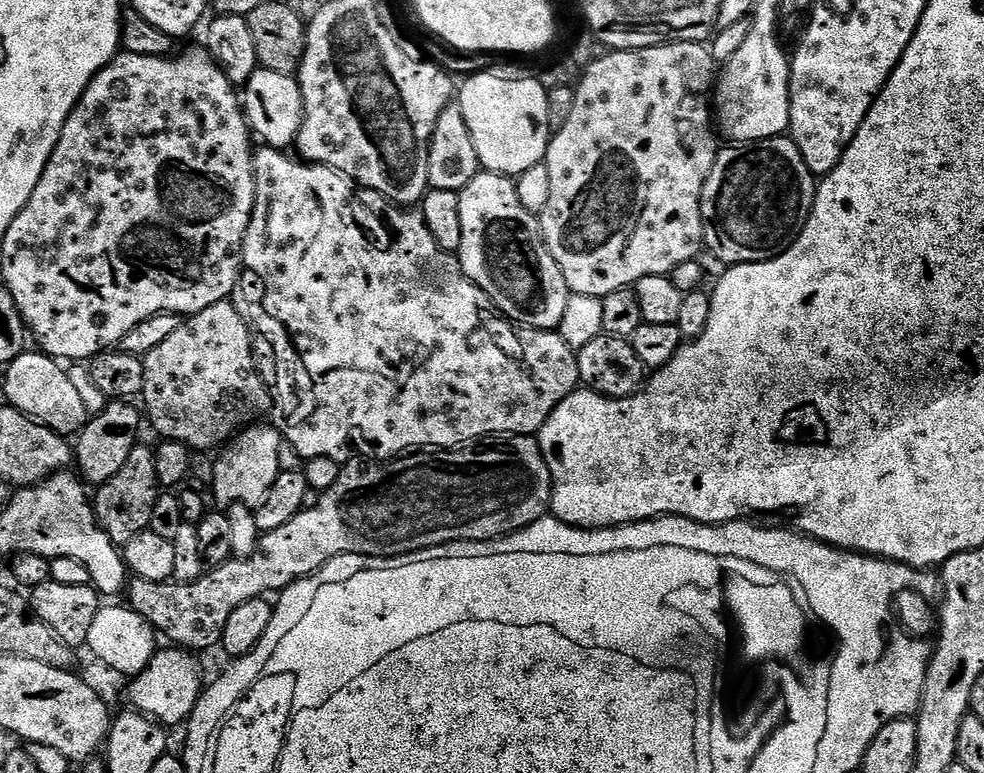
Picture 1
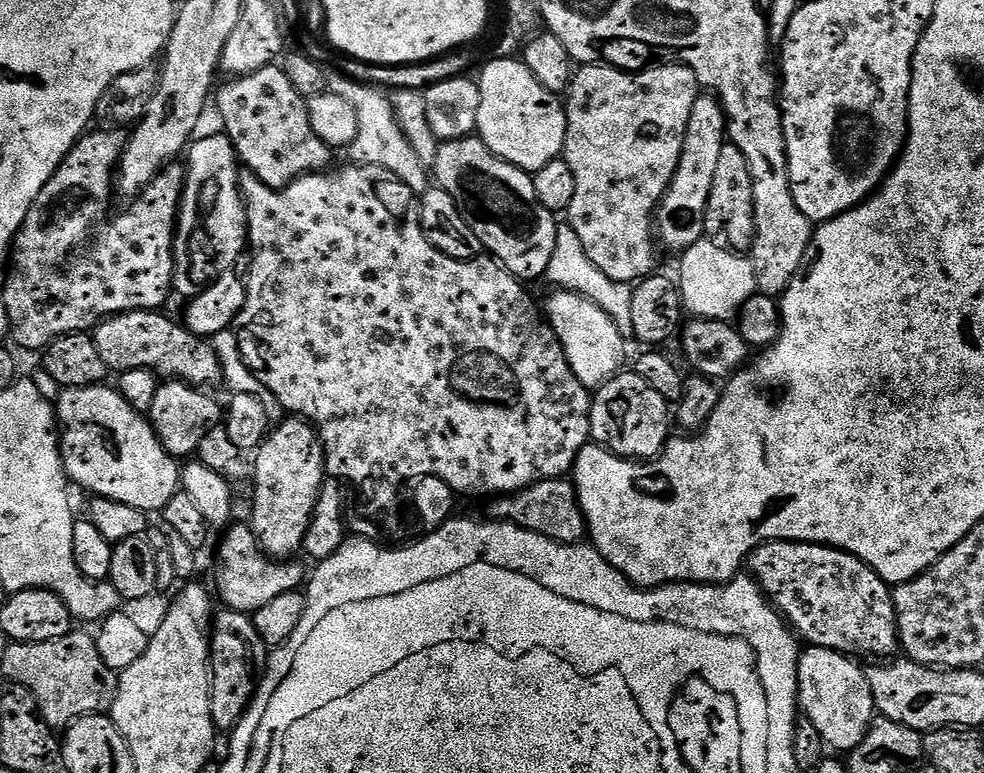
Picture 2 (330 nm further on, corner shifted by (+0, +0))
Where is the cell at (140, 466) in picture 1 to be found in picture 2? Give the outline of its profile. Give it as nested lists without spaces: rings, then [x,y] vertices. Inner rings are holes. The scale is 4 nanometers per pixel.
[[[165,379],[158,386],[158,394],[154,394],[154,402],[146,413],[152,421],[152,428],[162,442],[162,446],[172,456],[177,458],[192,458],[196,456],[198,446],[202,442],[202,434],[214,425],[221,423],[222,404],[211,396],[211,391],[197,386],[187,380]]]

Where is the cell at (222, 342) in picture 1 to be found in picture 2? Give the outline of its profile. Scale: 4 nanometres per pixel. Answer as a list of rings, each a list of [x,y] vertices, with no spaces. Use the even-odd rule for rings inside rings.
[[[160,310],[122,312],[95,325],[94,339],[108,369],[119,374],[132,368],[151,368],[160,378],[187,380],[197,386],[219,385],[222,380],[219,356],[211,343],[164,314]]]

